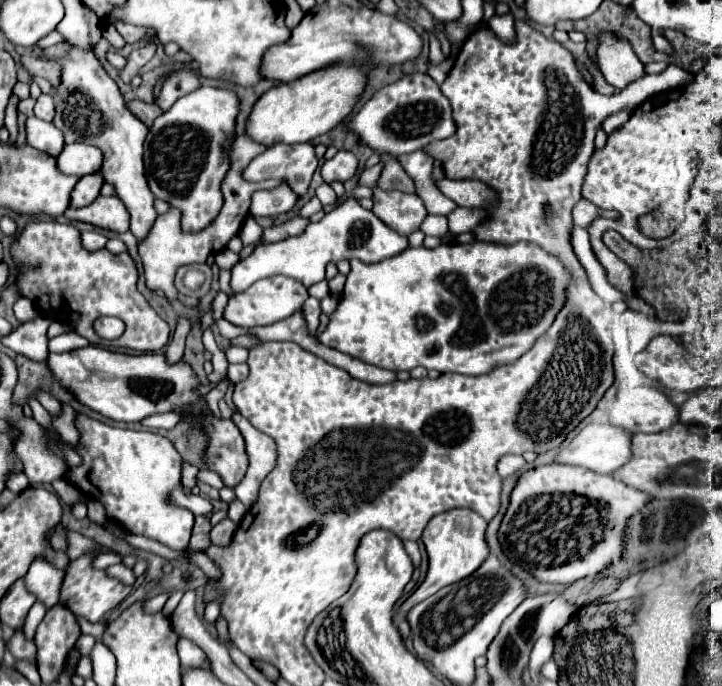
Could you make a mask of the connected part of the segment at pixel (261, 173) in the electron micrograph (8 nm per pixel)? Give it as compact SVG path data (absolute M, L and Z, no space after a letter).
M310 142L306 144L276 144L266 148L260 156L256 156L244 176L246 180L260 182L268 178L276 180L288 180L288 184L294 188L294 192L306 194L312 174L318 168L318 158L314 154L314 146Z

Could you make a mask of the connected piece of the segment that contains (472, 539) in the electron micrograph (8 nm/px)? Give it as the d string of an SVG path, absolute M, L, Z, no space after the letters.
M468 508L448 510L444 514L434 516L428 522L428 526L424 528L424 536L422 536L422 542L426 546L428 560L430 560L428 572L426 572L424 582L402 602L402 606L396 612L396 620L406 618L406 614L418 602L436 594L444 586L450 586L450 584L456 584L458 580L468 578L470 574L474 574L484 564L484 560L488 558L488 546L484 542L484 530L486 530L486 520Z

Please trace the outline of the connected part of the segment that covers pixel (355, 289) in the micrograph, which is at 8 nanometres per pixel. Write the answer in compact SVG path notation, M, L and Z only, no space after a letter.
M534 242L440 244L438 248L420 246L406 248L404 252L376 264L350 260L350 266L352 270L338 308L330 314L328 326L318 336L322 344L388 370L412 370L424 366L426 370L438 370L440 374L456 372L466 376L488 374L526 354L552 326L556 314L566 304L566 292L574 282L572 272L562 260Z

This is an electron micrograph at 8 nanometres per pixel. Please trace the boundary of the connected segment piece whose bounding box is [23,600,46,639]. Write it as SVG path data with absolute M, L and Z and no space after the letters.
M37 600L28 612L24 624L24 634L27 638L34 639L36 629L46 613L46 608L42 602Z

